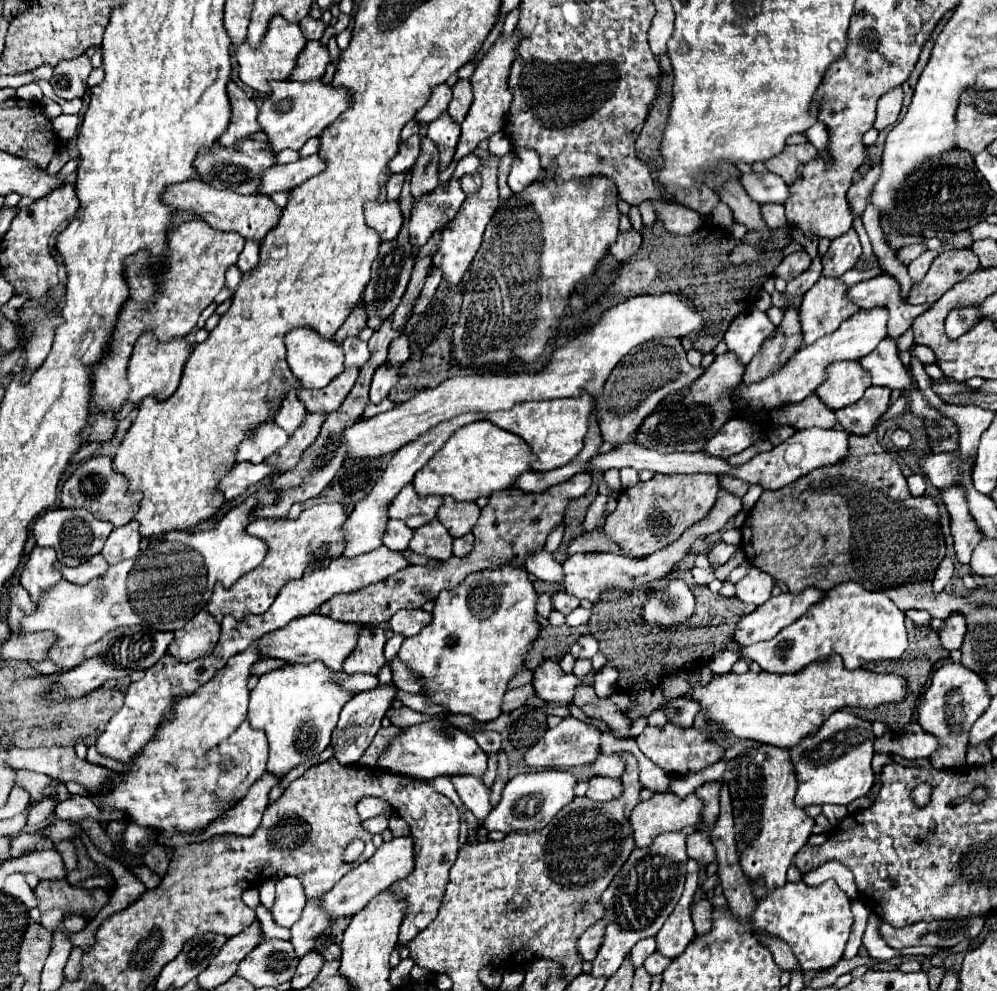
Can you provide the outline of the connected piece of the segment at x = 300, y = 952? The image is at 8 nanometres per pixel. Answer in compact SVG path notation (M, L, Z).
M310 899L302 911L302 917L290 927L292 931L290 941L294 945L296 957L303 957L314 949L316 937L326 931L326 925L330 925L328 915L322 913L316 899Z

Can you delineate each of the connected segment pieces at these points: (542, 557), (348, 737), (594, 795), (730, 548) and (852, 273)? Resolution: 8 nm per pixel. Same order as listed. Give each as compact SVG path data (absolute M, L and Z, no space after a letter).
M540 551L538 555L530 557L526 561L526 569L536 575L540 581L548 581L548 583L560 583L562 581L562 565L554 561L552 553Z
M380 685L376 689L370 689L366 693L358 693L354 695L342 709L338 725L332 733L332 747L334 747L334 757L342 763L342 765L352 765L358 763L360 757L364 755L366 747L372 743L376 731L380 729L380 721L386 715L392 699L394 699L396 687L394 685Z
M608 777L588 779L586 797L592 801L612 801L612 799L620 797L620 793L622 793L620 779L608 779Z
M716 543L714 549L708 553L708 559L712 563L712 567L720 567L724 565L736 551L740 549L740 545L728 545L728 543Z
M876 266L874 267L874 269L868 269L868 270L852 269L844 273L844 275L840 277L840 279L845 284L850 286L860 281L867 280L877 275L880 275L882 273L883 273L883 269L880 266Z

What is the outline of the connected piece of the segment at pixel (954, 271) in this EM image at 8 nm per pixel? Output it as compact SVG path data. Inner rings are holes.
M972 249L944 251L932 261L926 277L918 285L912 285L908 303L932 305L958 281L976 273L978 269L980 269L980 261L972 253Z

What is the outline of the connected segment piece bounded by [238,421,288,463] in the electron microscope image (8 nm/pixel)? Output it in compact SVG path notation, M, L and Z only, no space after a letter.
M272 421L264 423L256 431L258 433L250 441L244 441L238 447L238 461L262 463L268 455L272 455L274 451L278 451L280 447L284 447L286 441L288 441L286 431L280 429L278 425L274 425Z

